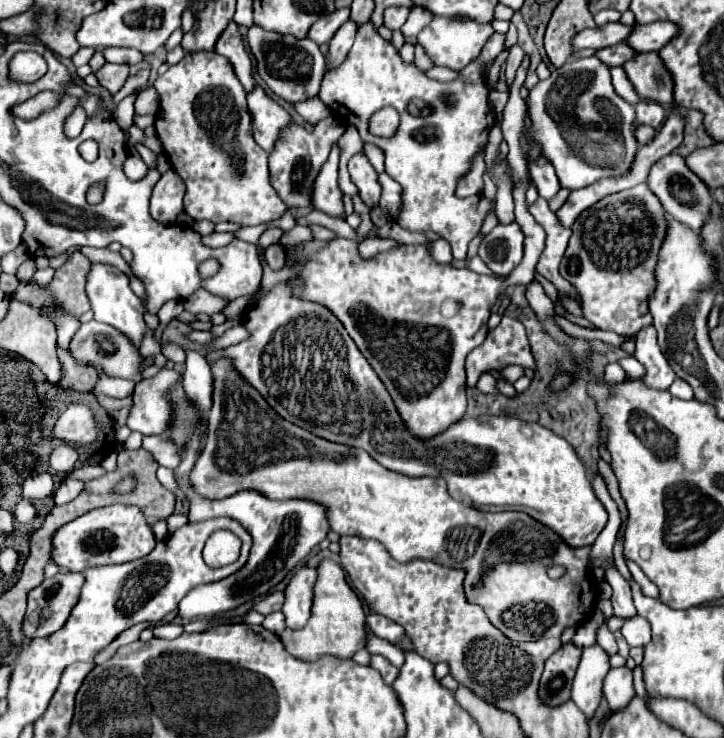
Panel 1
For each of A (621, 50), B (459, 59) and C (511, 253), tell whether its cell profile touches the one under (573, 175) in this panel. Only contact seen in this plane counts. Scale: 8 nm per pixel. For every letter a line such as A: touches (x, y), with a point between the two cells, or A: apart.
A: touches (602, 61)
B: apart
C: apart

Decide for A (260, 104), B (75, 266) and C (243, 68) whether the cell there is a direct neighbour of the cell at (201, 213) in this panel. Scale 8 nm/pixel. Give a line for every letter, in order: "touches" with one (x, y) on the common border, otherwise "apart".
A: touches (251, 126)
B: apart
C: touches (233, 69)

